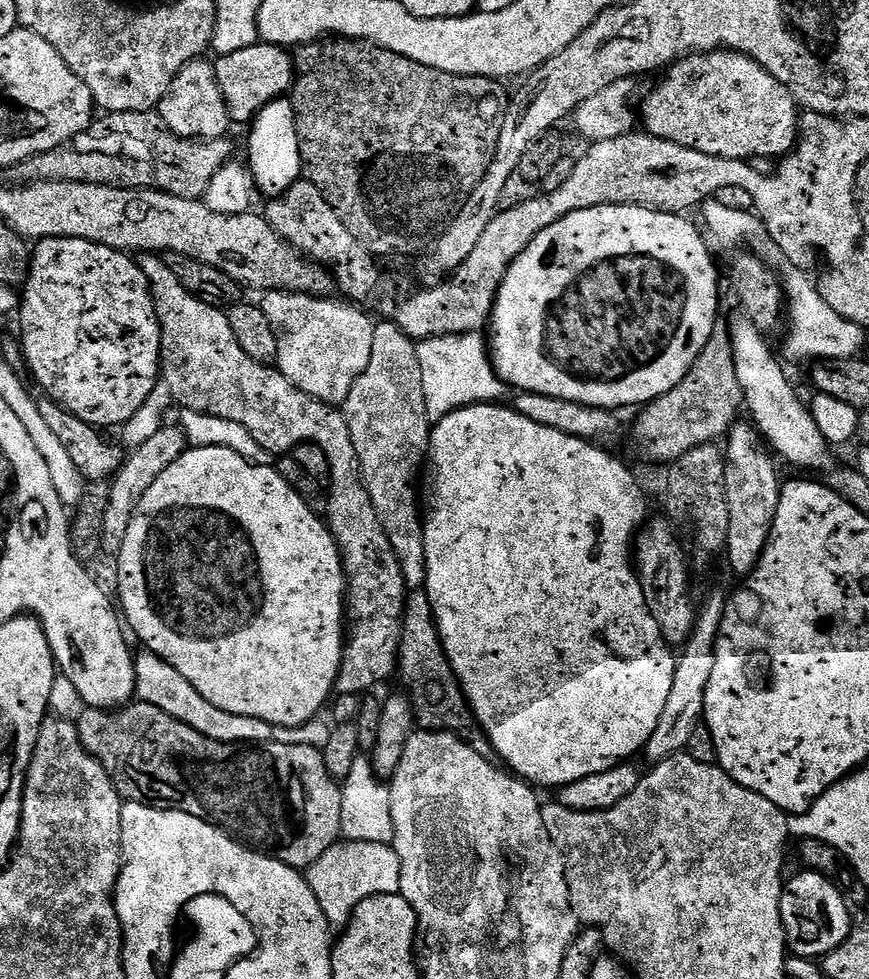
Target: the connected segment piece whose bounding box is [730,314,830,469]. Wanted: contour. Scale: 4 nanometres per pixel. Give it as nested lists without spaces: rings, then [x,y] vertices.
[[[740,314],[730,324],[732,349],[734,350],[734,370],[738,374],[740,388],[744,391],[744,403],[747,411],[752,411],[751,423],[766,441],[767,447],[781,461],[793,464],[796,468],[829,467],[828,439],[818,430],[818,422],[814,422],[811,411],[796,397],[784,368],[780,365],[781,357],[772,353],[765,333],[747,316]]]

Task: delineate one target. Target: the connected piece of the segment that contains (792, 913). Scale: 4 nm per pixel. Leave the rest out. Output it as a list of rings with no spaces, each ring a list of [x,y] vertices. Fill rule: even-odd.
[[[805,870],[801,876],[787,881],[782,894],[782,922],[788,947],[797,957],[823,958],[828,956],[852,933],[853,909],[845,893],[832,885],[833,881],[816,872]]]

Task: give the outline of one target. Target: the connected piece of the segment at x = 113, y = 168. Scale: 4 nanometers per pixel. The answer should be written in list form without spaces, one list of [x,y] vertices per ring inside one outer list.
[[[155,111],[150,112],[117,112],[116,132],[104,132],[101,136],[92,136],[91,131],[83,132],[67,140],[62,146],[58,146],[49,152],[40,152],[31,156],[29,160],[23,160],[21,164],[13,164],[7,169],[11,183],[23,186],[38,180],[61,180],[62,182],[82,182],[83,184],[105,184],[114,188],[149,188],[166,194],[174,194],[178,198],[187,200],[199,200],[206,194],[214,174],[223,164],[233,159],[231,139],[218,140],[184,140],[176,136],[162,122],[162,118]]]

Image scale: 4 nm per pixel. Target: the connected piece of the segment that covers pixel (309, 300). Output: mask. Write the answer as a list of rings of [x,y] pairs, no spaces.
[[[265,292],[262,296],[262,307],[266,318],[270,318],[270,326],[278,338],[276,364],[280,373],[298,390],[318,398],[323,404],[340,406],[350,394],[362,370],[370,366],[370,350],[374,350],[376,324],[360,309],[363,307],[343,299],[332,299],[309,296],[307,292]]]

